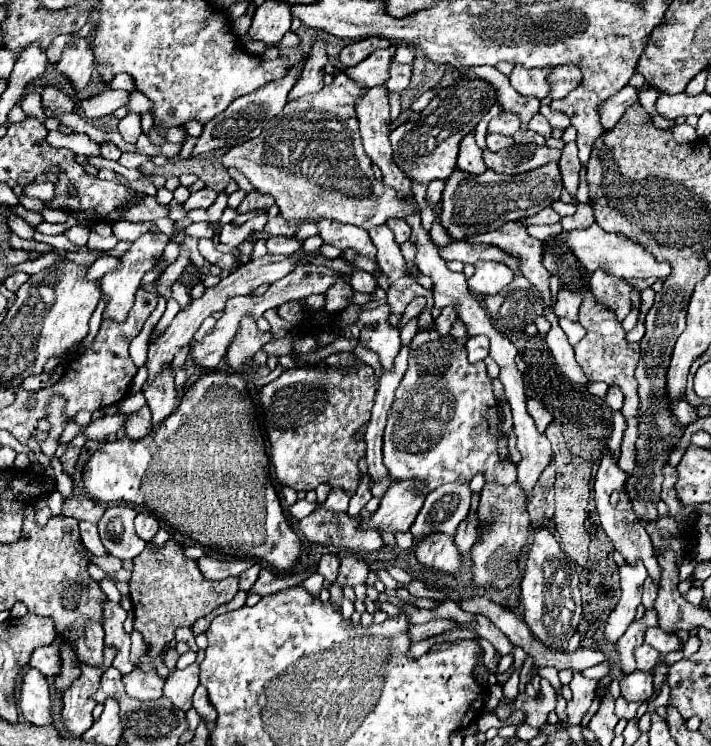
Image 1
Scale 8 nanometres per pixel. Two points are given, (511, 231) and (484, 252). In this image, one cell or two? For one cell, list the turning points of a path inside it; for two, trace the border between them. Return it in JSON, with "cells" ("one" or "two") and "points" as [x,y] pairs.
{"cells":"two","points":[[468,241],[498,246],[504,252],[519,258],[523,275]]}

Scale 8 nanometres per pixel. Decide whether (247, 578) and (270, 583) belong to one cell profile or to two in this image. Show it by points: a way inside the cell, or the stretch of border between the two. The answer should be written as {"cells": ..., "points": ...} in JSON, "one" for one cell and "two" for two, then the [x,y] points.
{"cells":"two","points":[[247,593],[250,591],[250,588],[256,583],[259,573],[261,572],[261,569]]}

